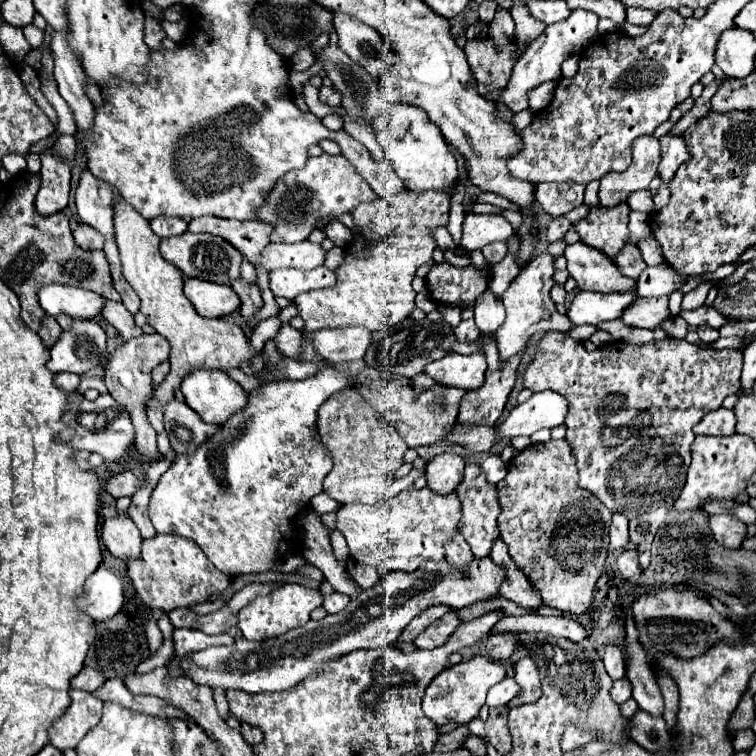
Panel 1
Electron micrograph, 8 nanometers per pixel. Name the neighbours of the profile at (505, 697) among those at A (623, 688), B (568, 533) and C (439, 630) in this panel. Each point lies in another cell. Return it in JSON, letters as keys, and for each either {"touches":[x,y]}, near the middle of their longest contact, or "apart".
{"A":"apart","B":"apart","C":"apart"}

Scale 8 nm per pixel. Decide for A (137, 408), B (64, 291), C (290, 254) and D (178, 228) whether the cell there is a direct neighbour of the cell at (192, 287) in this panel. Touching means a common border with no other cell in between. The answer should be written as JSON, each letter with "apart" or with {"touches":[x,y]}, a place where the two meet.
{"A":"apart","B":"apart","C":"apart","D":"apart"}

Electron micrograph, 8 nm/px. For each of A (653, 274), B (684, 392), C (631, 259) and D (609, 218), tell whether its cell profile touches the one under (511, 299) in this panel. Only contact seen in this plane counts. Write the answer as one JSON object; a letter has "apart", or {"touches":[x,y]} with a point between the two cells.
{"A":"apart","B":{"touches":[554,331]},"C":"apart","D":"apart"}

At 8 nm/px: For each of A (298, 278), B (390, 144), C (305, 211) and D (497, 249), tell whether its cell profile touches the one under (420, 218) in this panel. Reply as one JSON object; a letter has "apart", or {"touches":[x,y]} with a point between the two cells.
{"A":{"touches":[318,288]},"B":{"touches":[423,191]},"C":{"touches":[363,202]},"D":"apart"}

